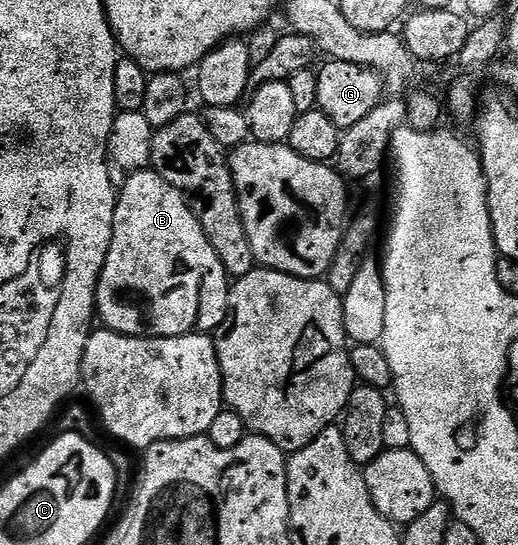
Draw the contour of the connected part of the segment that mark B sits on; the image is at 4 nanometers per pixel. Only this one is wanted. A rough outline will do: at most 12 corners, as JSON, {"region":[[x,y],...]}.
{"region":[[124,177],[96,315],[213,334],[230,277],[184,196]]}

